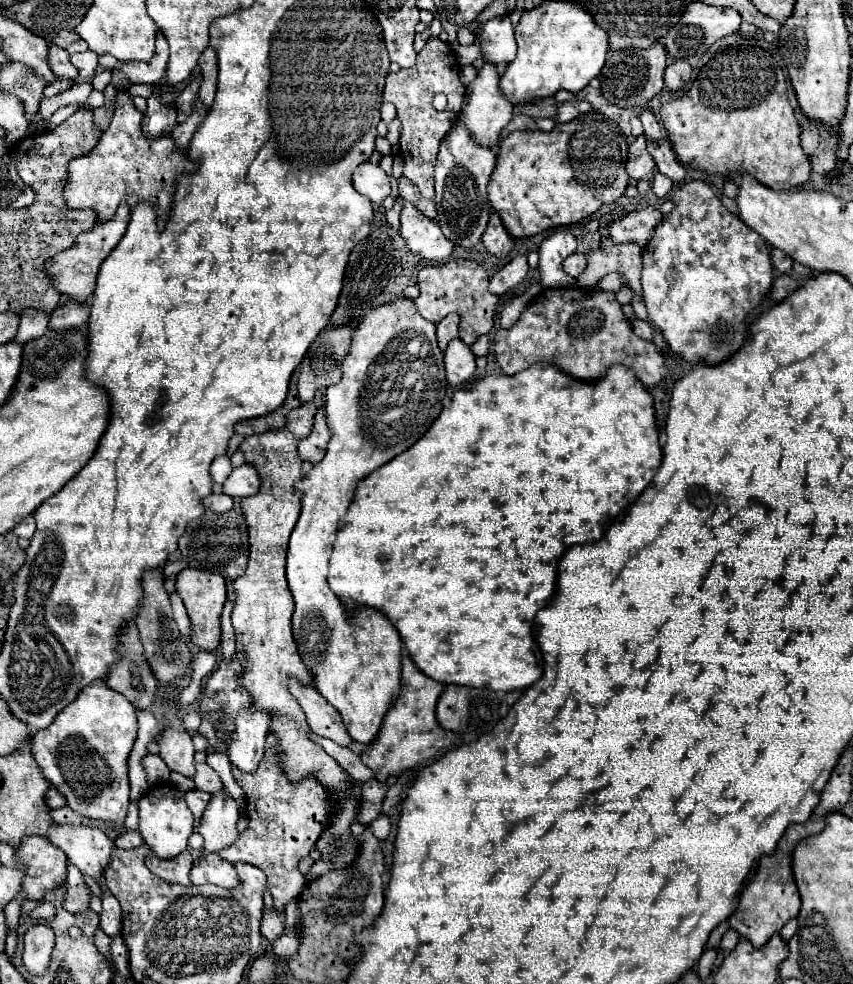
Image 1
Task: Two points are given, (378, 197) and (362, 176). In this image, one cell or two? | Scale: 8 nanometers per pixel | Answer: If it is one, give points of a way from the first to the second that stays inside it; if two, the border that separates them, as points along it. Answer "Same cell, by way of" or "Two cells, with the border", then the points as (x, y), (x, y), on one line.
Same cell, by way of (369, 185)

